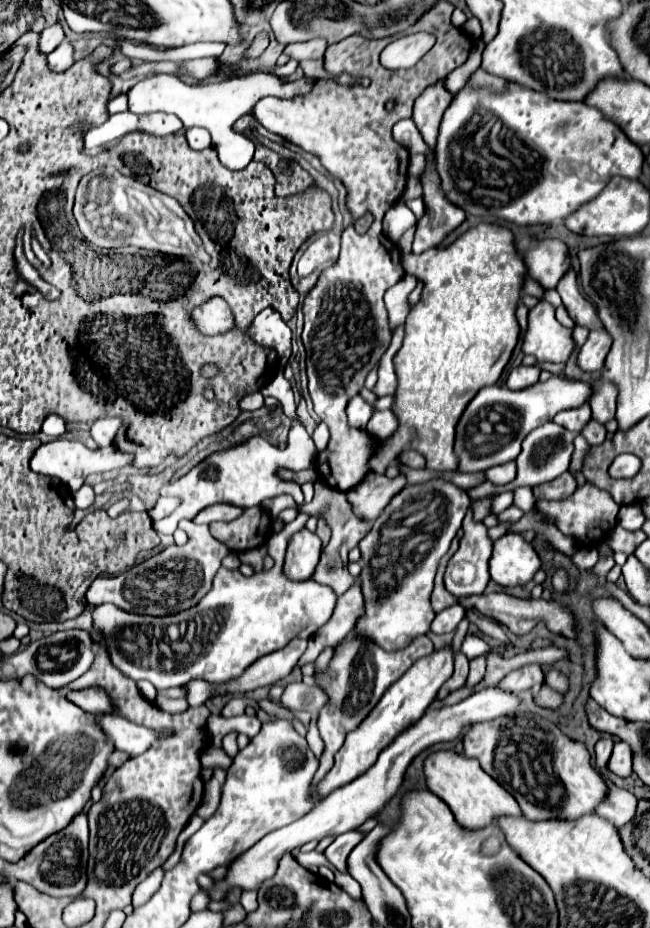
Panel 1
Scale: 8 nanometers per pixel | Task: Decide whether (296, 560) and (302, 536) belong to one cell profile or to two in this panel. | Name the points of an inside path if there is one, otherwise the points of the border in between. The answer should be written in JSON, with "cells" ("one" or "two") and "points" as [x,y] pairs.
{"cells":"one","points":[[296,548]]}

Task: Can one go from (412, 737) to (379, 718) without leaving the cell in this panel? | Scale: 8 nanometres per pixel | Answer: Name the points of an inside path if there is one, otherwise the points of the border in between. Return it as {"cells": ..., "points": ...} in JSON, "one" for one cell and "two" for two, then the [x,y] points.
{"cells":"two","points":[[364,773],[376,763],[378,755],[404,729],[407,729],[413,722],[418,721],[424,715],[425,710],[429,708]]}

